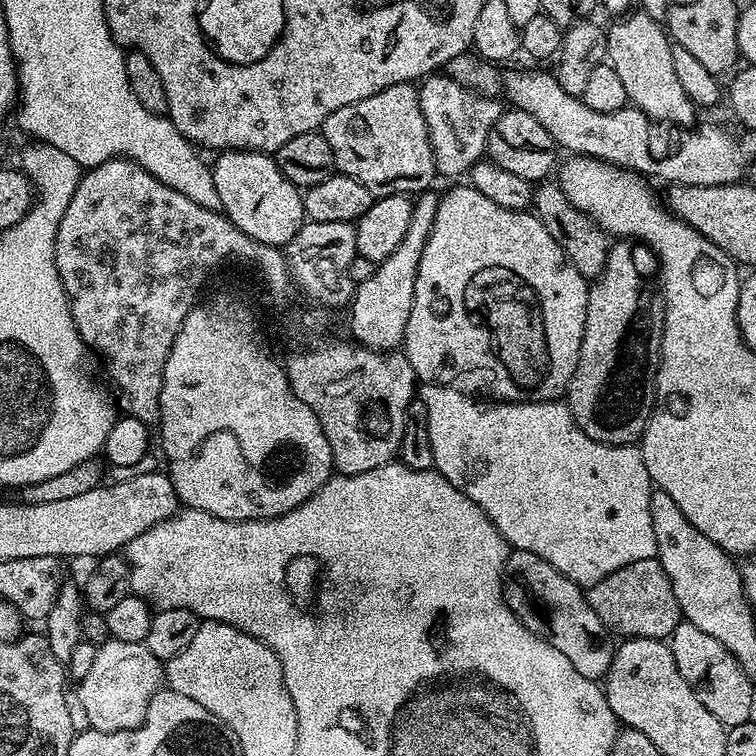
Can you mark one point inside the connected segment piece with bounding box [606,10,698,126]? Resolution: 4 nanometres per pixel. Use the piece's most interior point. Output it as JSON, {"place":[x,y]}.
{"place":[639,47]}

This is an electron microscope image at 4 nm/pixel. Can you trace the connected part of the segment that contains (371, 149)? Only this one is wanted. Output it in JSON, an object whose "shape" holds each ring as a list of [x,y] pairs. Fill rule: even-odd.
{"shape":[[[411,83],[395,84],[370,94],[370,98],[342,106],[342,110],[334,110],[334,114],[324,119],[322,131],[326,142],[330,142],[330,150],[334,150],[335,171],[362,182],[362,186],[372,191],[373,197],[389,196],[395,192],[419,194],[431,189],[432,179],[437,179],[428,126],[420,109],[420,93]]]}

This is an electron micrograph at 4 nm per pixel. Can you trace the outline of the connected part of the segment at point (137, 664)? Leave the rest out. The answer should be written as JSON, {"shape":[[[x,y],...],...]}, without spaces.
{"shape":[[[109,638],[96,649],[94,666],[78,682],[80,708],[88,719],[87,727],[94,732],[130,730],[146,718],[150,698],[165,683],[165,665],[142,642],[122,642]]]}

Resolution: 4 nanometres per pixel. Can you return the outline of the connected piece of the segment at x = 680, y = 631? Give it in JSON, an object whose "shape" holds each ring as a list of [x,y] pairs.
{"shape":[[[681,622],[672,631],[670,637],[670,647],[674,654],[674,662],[678,662],[678,674],[686,678],[690,690],[698,694],[698,702],[722,722],[725,729],[734,726],[742,726],[753,719],[752,716],[752,688],[754,682],[742,670],[738,658],[718,642],[718,638],[710,638],[703,630],[698,630],[698,626],[687,622]]]}

